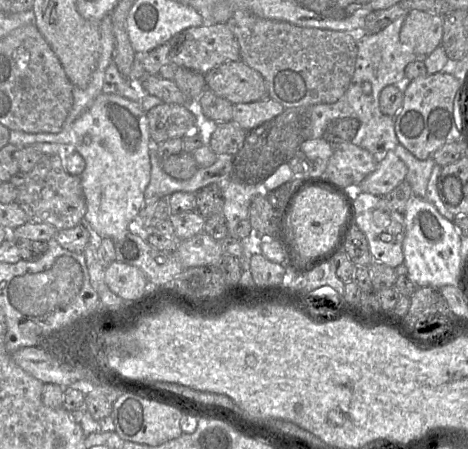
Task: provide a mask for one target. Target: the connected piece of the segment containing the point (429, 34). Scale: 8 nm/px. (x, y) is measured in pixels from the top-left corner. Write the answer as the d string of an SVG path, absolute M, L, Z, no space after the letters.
M409 10L399 32L401 43L423 58L441 45L443 15L421 10Z

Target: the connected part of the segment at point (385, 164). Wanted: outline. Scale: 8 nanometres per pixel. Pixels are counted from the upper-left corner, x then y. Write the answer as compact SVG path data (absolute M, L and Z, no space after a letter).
M388 152L383 158L378 160L375 171L365 178L359 188L354 191L369 193L374 196L385 196L405 181L406 174L407 167L404 162L394 152Z

